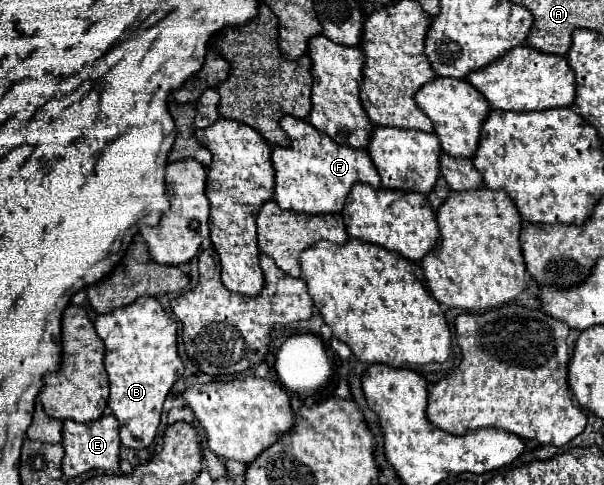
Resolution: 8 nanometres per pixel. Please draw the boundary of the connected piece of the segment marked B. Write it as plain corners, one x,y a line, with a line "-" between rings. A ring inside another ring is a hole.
141,296
129,306
97,316
95,330
105,344
105,370
111,386
107,406
121,424
121,444
143,450
155,438
165,396
183,374
183,362
177,354
177,324
153,296

